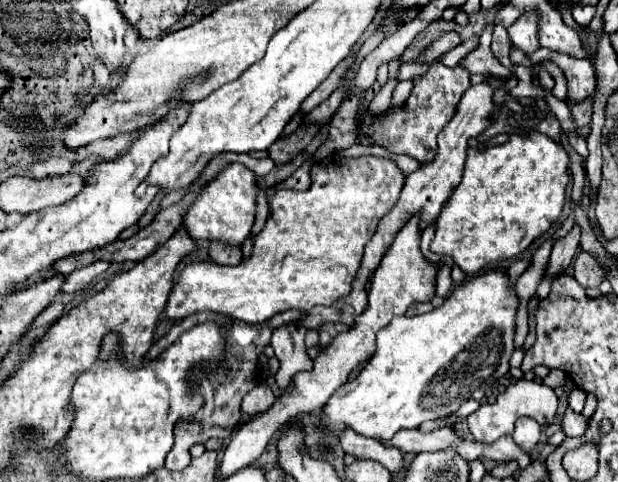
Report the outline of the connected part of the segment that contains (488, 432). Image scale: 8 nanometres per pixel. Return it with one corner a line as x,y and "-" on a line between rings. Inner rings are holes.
518,379
514,383
510,383
506,387
506,391
502,395
496,397
494,403
482,403
478,411
474,411
466,423
470,433
474,435
474,439
478,443
494,443
498,441
502,435
512,435
514,433
514,421
520,417
530,417
536,423
544,423
550,425
554,421
558,409
558,399
554,389
546,387
544,383
536,383
536,381
528,381
528,379

